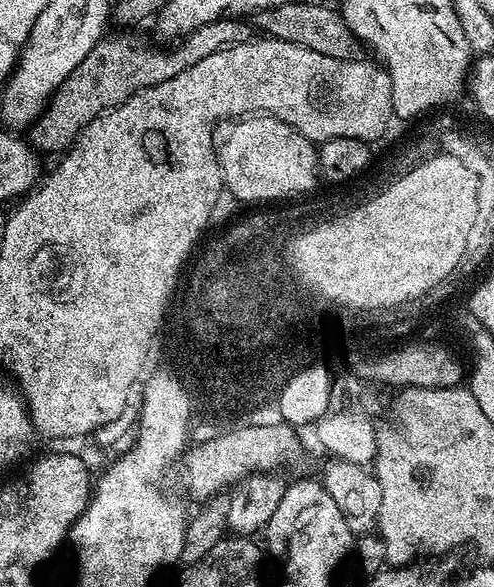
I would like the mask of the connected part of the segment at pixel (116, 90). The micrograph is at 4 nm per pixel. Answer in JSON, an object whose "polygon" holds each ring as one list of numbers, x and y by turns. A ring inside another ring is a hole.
{"polygon":[[222,16,219,20,201,26,196,32,182,37,174,46,163,46,167,48,154,48,141,37,134,36,135,32,131,30,113,32,104,35,97,46,93,46,89,54,85,54,85,62,81,62,81,66,77,66,77,70,73,70,73,74,69,74,69,78,65,78,65,82,61,82,59,89,51,95,47,109,29,129,32,148,40,153,62,153,83,135,85,125,110,108,121,106,126,100,133,98,133,94,149,86,161,86,161,82,177,78,181,70,197,66,201,58,209,58,209,54,217,54,217,50,248,44,253,38,252,25,246,19,229,16]]}

